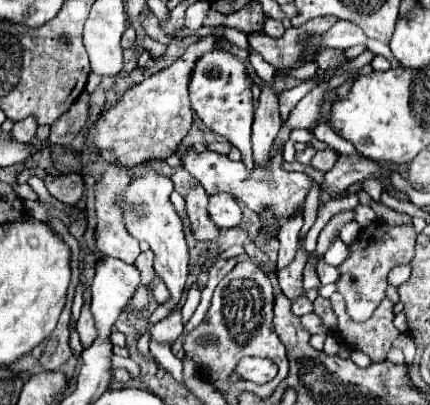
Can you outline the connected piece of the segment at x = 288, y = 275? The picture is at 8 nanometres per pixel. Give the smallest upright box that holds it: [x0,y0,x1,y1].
[277,247,307,301]

